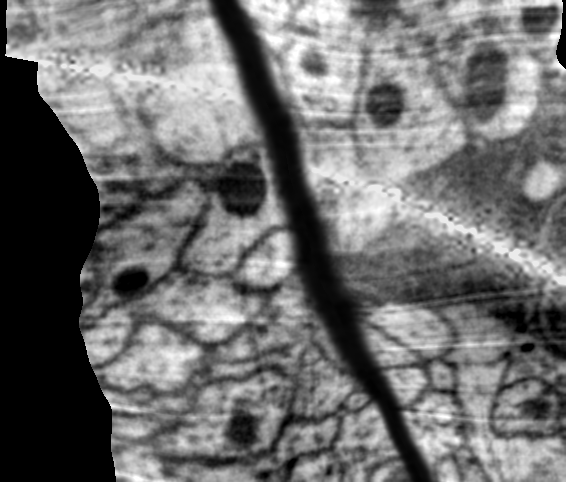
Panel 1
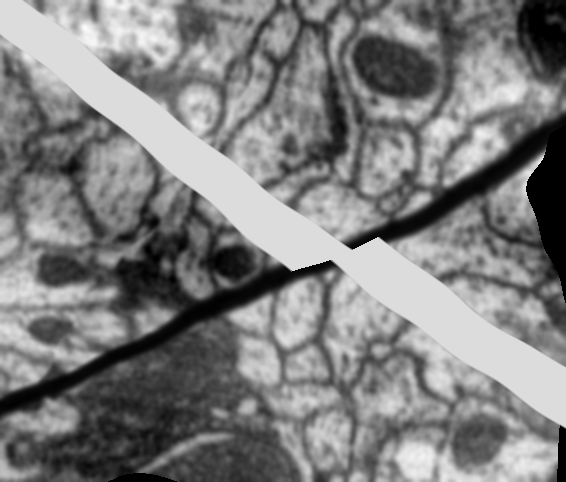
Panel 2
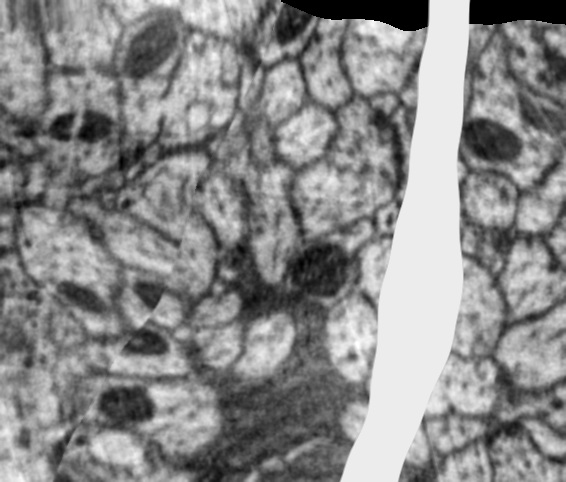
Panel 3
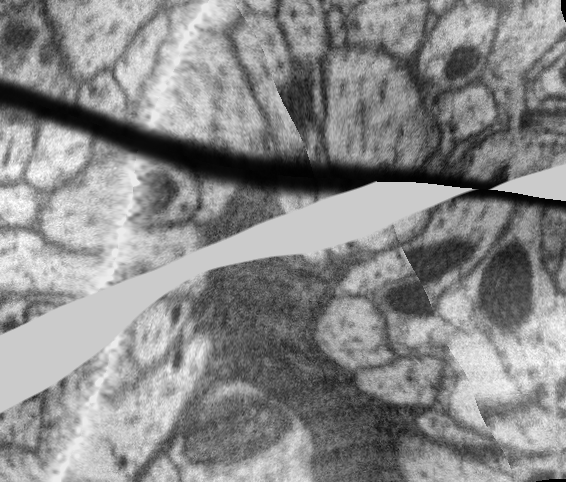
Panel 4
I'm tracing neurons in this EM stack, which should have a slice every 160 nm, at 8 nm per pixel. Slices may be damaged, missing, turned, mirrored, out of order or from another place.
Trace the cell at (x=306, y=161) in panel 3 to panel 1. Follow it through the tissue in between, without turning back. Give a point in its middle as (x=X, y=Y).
(x=262, y=269)

